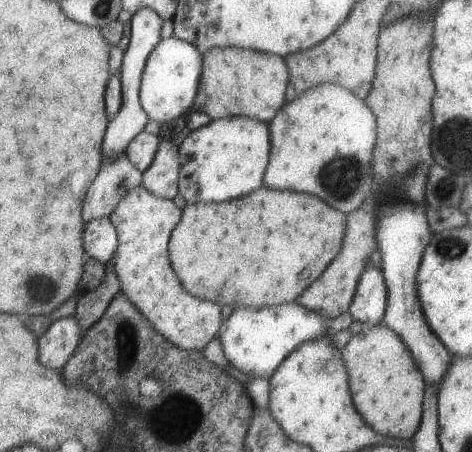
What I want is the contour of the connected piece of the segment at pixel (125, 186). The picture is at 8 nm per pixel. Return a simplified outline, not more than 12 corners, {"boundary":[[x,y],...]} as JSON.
{"boundary":[[125,152],[103,159],[82,203],[84,224],[141,185]]}

